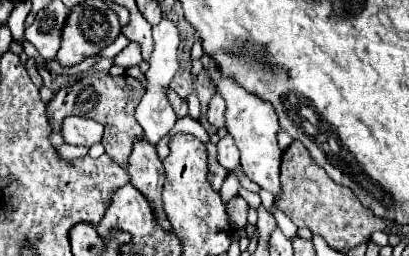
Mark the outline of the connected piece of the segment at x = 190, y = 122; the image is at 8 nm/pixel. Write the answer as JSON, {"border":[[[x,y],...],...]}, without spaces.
{"border":[[[189,115],[179,117],[179,119],[175,121],[175,127],[171,129],[171,133],[173,133],[173,135],[175,135],[175,133],[189,133],[189,135],[195,135],[197,139],[201,139],[203,143],[209,143],[209,133],[205,131],[205,127],[203,127],[197,119],[193,119],[193,117],[189,117]]]}

